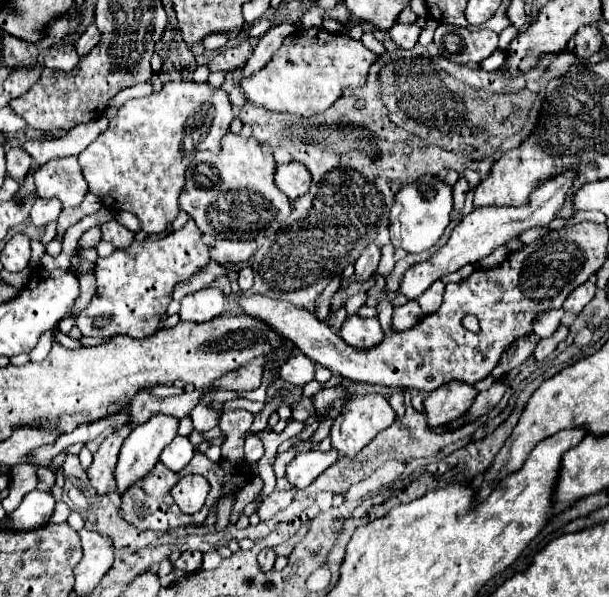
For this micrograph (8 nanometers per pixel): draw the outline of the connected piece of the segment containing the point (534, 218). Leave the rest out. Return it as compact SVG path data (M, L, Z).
M565 170L561 174L557 174L555 178L543 182L537 190L533 190L533 194L529 196L527 206L515 206L515 208L475 208L471 214L467 214L451 232L449 242L437 252L433 254L429 260L419 262L415 266L411 266L405 276L403 276L403 284L401 284L401 294L405 294L409 300L417 300L435 280L439 280L441 276L459 270L465 264L477 264L481 258L489 256L495 248L505 246L511 238L519 238L521 232L529 230L529 228L539 228L539 226L547 226L549 222L553 222L557 218L557 212L561 210L567 192L573 188L573 182L577 178L577 170Z

